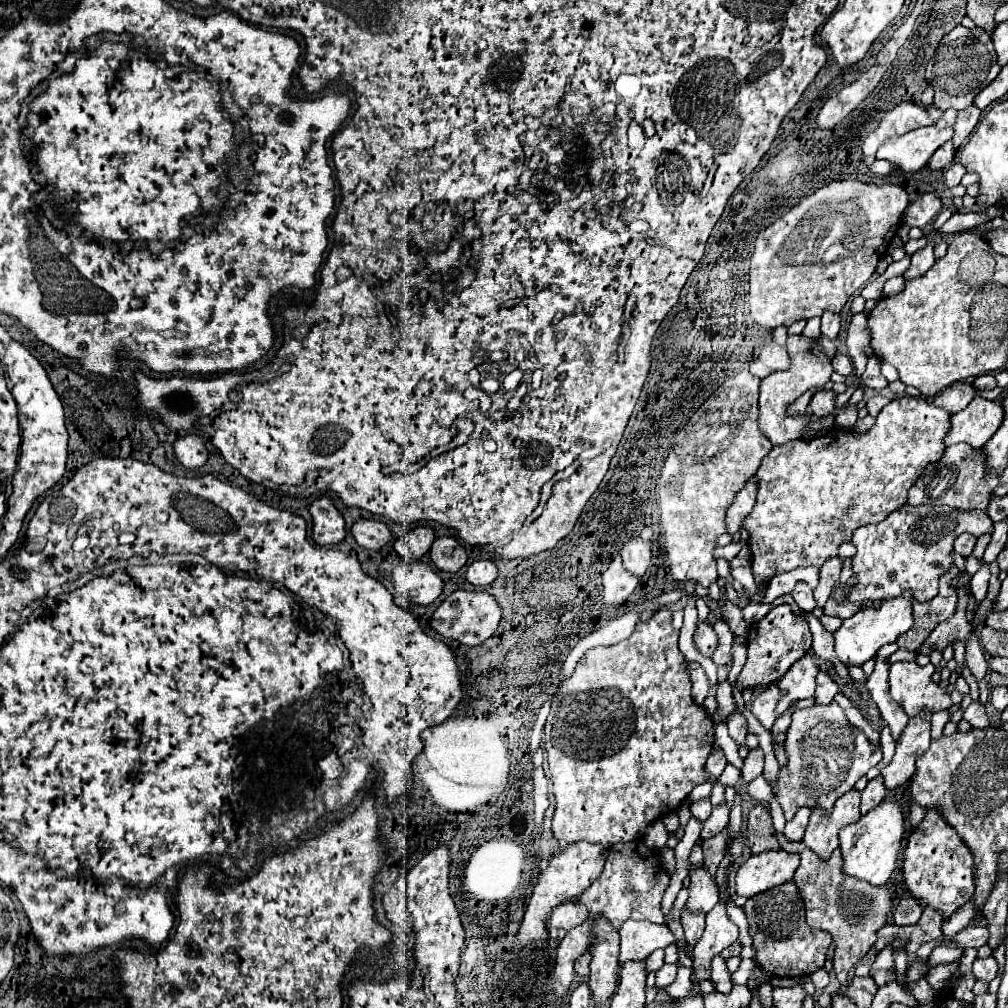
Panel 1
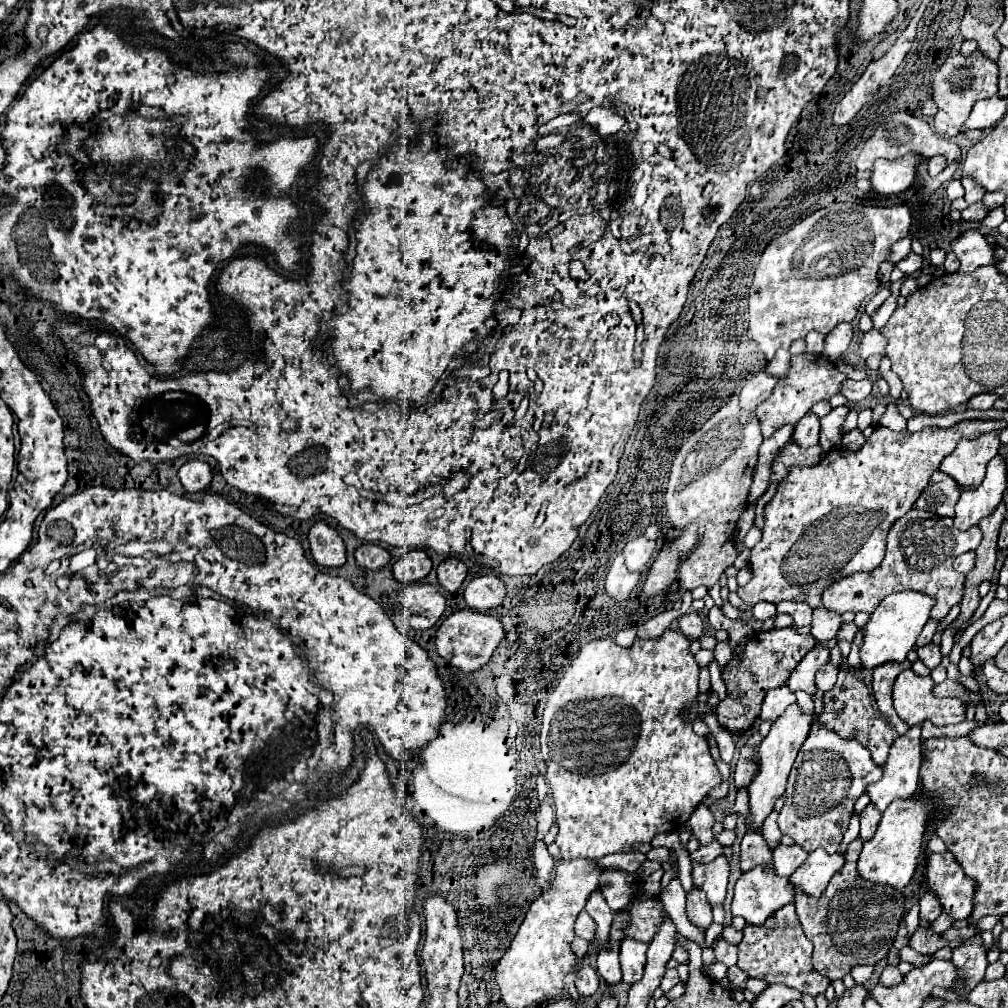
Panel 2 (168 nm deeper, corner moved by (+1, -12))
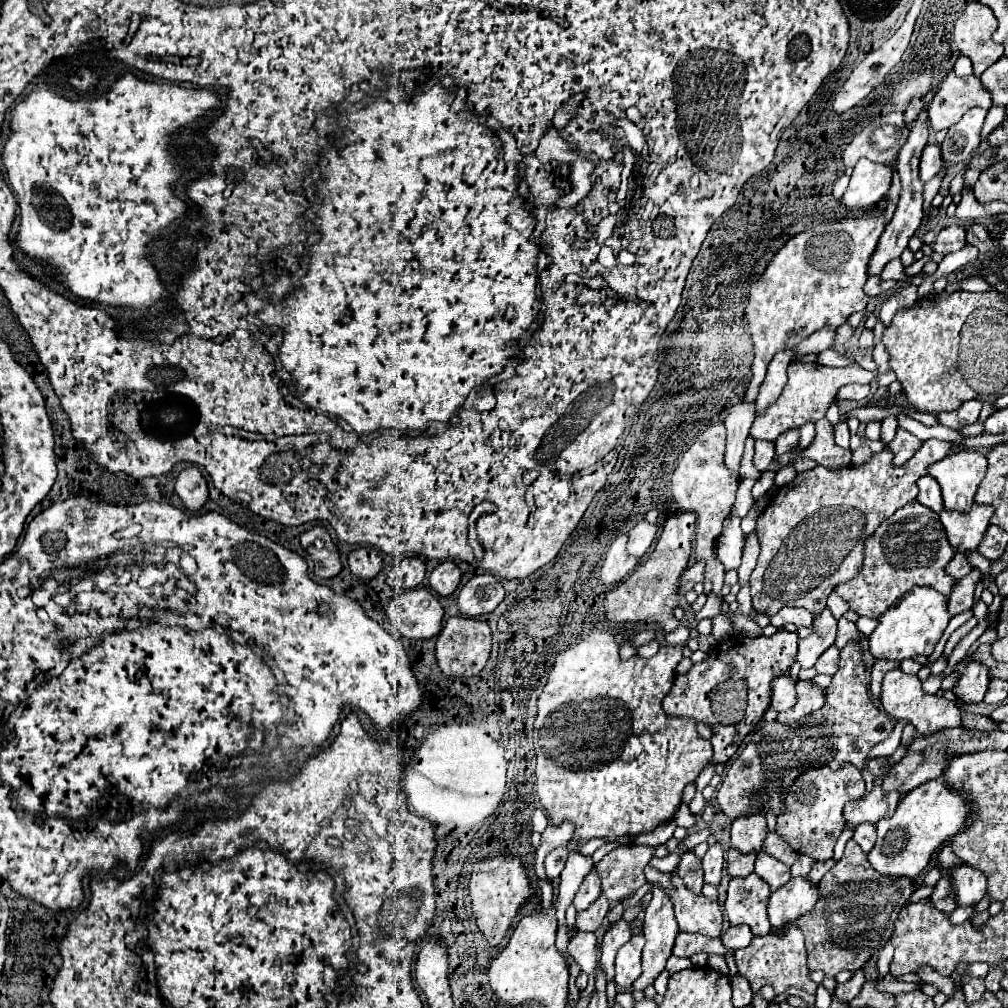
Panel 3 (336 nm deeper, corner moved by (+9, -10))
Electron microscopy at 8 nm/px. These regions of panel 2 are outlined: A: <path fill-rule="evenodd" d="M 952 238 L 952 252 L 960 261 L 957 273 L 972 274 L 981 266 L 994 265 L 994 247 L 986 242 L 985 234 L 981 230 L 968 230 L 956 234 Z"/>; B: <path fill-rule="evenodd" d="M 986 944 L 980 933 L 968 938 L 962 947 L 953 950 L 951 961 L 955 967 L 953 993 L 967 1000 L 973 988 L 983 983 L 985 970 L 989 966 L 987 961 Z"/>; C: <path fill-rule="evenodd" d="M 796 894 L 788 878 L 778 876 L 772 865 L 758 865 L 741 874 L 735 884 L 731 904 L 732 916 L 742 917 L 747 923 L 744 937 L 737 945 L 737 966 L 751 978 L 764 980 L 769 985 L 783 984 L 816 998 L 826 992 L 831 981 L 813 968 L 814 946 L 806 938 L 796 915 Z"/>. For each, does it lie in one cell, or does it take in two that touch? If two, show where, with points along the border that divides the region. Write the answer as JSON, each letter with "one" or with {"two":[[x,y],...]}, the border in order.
{"A":"one","B":"one","C":{"two":[[794,903],[790,902],[782,905],[760,925],[747,925]]}}

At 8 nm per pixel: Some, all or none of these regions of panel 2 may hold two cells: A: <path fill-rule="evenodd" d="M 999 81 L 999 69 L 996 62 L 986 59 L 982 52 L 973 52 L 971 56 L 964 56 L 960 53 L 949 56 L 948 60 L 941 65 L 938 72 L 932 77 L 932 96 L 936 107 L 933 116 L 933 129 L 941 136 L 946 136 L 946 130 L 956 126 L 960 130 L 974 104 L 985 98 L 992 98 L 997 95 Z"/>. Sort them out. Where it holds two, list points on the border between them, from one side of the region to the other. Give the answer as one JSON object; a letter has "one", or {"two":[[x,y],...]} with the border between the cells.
{"A":"one"}

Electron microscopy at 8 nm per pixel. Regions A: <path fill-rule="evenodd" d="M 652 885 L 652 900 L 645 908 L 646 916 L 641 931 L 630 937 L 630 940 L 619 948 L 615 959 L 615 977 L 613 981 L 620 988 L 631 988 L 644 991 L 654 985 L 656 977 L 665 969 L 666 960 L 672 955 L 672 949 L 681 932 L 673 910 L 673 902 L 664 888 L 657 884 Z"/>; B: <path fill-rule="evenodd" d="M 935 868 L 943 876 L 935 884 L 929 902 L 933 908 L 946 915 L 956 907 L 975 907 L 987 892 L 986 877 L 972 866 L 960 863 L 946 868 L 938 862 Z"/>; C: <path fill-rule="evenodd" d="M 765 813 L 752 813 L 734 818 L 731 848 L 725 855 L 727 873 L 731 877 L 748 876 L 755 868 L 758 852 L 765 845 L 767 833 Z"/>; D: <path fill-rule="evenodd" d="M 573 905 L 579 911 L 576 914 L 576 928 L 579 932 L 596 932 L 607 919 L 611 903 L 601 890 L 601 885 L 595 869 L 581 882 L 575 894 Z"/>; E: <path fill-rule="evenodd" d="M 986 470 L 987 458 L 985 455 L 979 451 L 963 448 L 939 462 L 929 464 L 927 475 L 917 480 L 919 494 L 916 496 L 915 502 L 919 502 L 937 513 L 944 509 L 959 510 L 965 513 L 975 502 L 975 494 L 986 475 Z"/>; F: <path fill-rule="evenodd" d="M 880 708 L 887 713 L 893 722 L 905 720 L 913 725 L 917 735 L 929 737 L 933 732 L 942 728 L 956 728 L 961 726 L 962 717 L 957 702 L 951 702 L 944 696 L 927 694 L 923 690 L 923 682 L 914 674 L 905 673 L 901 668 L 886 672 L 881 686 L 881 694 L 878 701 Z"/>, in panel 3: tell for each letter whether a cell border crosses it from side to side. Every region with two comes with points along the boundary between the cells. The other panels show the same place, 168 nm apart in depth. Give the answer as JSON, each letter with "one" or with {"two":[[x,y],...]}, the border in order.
{"A":{"two":[[641,931],[644,939],[640,955],[641,972],[631,983],[631,986]]},"B":{"two":[[943,875],[948,878],[956,906]]},"C":{"two":[[731,847],[737,848],[743,853],[757,852]]},"D":{"two":[[602,892],[588,907],[579,910]]},"E":{"two":[[927,475],[929,474],[937,482],[942,504],[945,508]]},"F":"one"}

